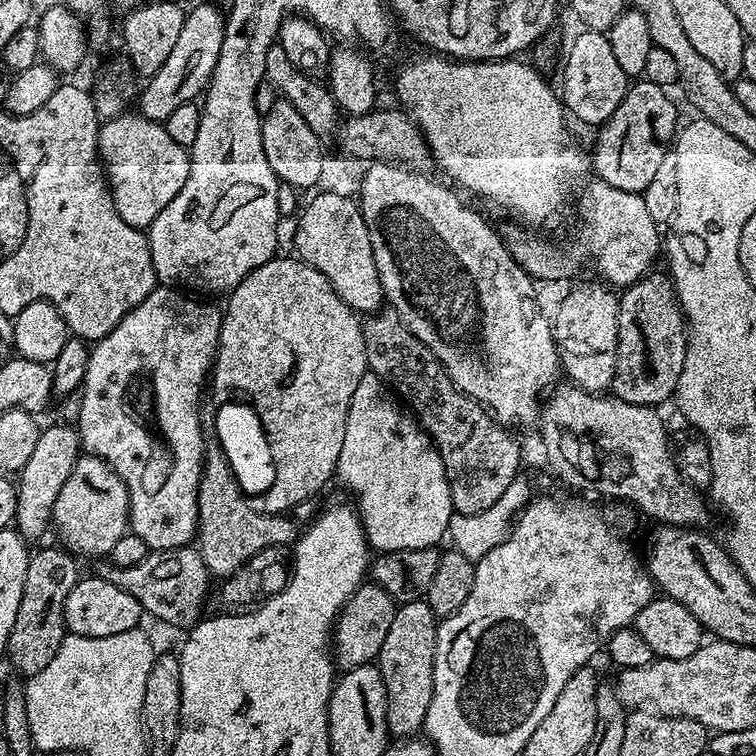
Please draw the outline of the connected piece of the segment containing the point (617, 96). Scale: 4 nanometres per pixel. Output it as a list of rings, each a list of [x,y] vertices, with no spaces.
[[[581,31],[582,34],[568,48],[568,61],[564,64],[564,92],[562,88],[562,103],[569,113],[572,112],[584,124],[599,126],[607,122],[610,114],[618,110],[618,102],[628,93],[630,78],[618,66],[614,58],[614,50],[610,50],[610,42],[603,31]]]

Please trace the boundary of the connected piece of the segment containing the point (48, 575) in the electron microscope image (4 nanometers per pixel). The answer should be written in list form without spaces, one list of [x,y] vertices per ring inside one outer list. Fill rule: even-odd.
[[[63,547],[40,548],[28,557],[28,569],[26,570],[26,586],[22,590],[22,606],[18,606],[18,618],[14,618],[14,630],[8,639],[7,659],[12,659],[12,664],[21,672],[21,677],[27,678],[38,674],[58,654],[58,646],[62,646],[66,629],[64,626],[64,603],[70,594],[70,590],[76,584],[78,573],[76,573],[77,561],[73,553]]]

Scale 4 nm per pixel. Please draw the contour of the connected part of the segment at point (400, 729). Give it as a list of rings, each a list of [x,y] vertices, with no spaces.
[[[427,599],[399,605],[394,614],[394,623],[386,633],[386,642],[382,642],[378,667],[382,682],[386,686],[386,722],[389,737],[415,737],[426,722],[426,710],[430,710],[430,698],[434,694],[437,623],[438,617],[432,612]]]

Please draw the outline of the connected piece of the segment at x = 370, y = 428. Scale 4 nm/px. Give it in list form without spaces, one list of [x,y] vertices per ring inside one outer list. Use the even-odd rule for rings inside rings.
[[[371,370],[365,372],[362,382],[354,389],[354,398],[350,398],[346,438],[342,438],[342,454],[338,454],[335,479],[352,491],[364,537],[377,553],[436,548],[439,540],[445,539],[453,511],[448,475],[440,452],[431,436],[401,407],[388,385]]]

